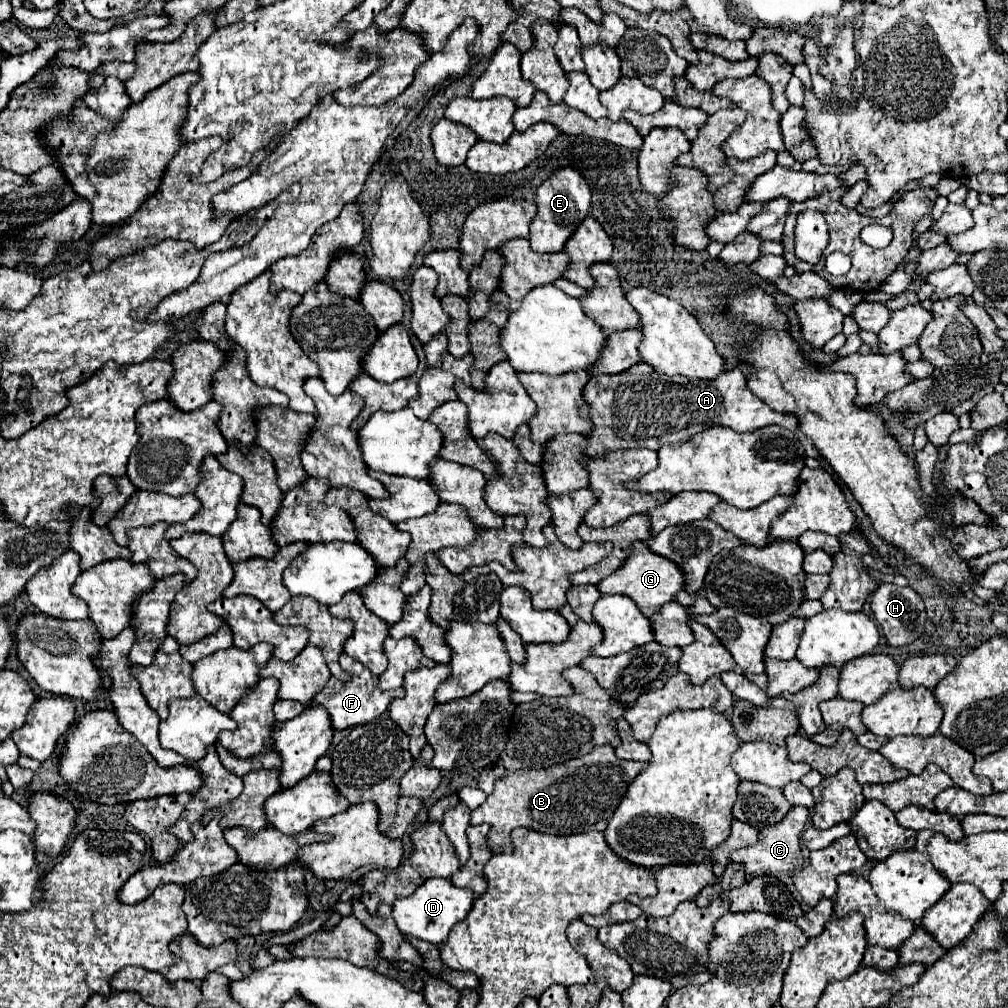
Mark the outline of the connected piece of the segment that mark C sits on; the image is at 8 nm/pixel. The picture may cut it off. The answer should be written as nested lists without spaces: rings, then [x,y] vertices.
[[[791,806],[791,810],[783,816],[781,822],[767,826],[765,830],[759,832],[757,844],[741,848],[731,852],[731,860],[739,862],[745,866],[745,874],[747,878],[751,878],[753,874],[765,874],[765,872],[793,872],[799,870],[805,864],[805,858],[801,854],[801,834],[807,826],[807,818],[809,818],[809,810],[805,806]]]

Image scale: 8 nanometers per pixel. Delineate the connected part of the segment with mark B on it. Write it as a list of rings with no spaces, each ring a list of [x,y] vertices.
[[[611,746],[593,748],[589,754],[583,754],[581,758],[573,758],[569,762],[551,766],[547,770],[519,770],[519,772],[507,772],[507,776],[495,780],[495,790],[487,796],[487,800],[471,812],[471,824],[489,824],[489,836],[497,834],[509,834],[513,828],[523,826],[531,828],[543,834],[553,836],[569,836],[569,834],[581,834],[581,832],[601,832],[605,830],[605,822],[609,814],[617,808],[621,802],[629,782],[633,782],[635,774],[639,774],[645,768],[645,762],[621,762]]]

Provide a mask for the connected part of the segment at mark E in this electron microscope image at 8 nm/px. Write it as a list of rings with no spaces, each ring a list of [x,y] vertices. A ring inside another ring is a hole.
[[[561,168],[551,174],[537,188],[537,214],[531,222],[529,242],[535,252],[561,252],[567,238],[573,234],[575,226],[583,222],[591,206],[591,190],[585,178],[573,168]]]

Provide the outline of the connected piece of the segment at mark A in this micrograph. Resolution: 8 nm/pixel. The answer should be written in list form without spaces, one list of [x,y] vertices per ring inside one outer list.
[[[643,362],[613,376],[593,376],[583,392],[585,402],[589,404],[593,432],[587,434],[587,448],[581,448],[581,452],[585,456],[601,458],[605,450],[617,448],[659,450],[661,446],[689,440],[693,434],[715,426],[727,426],[735,432],[749,432],[769,424],[797,430],[799,420],[793,414],[777,412],[759,400],[747,388],[745,376],[747,374],[741,368],[721,372],[715,380],[663,376],[649,370]]]

